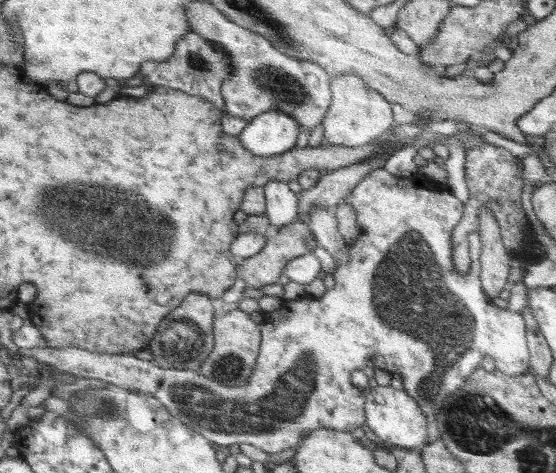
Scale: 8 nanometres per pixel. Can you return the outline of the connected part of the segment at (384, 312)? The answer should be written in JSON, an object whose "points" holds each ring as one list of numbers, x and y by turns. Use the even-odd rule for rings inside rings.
{"points":[[378,168,371,171,356,185,355,190,346,198,344,201,348,205,355,209,355,213,358,214,359,225,363,228,363,235,358,237,352,245,350,250,350,261,346,265,338,266,333,273,334,286,327,289,321,297,315,298,312,296,301,297,299,300,283,301,281,306,272,312,263,312,264,323,261,324,260,329,263,329,263,347,260,348,260,355,255,365,254,373,247,384,243,386,220,386,220,384,214,380,208,379,204,374,200,374,198,371,192,369,164,369,162,366,157,366,155,363,147,360,141,360,135,357,135,353,128,354,122,353,120,355,110,355,105,353,92,353,79,347,64,347,62,349,52,349,46,346,45,348,20,348,18,351,19,357,33,357,38,363,46,363,57,368,58,372,67,372,73,374,75,378,92,378,101,379,106,383,115,385,116,387,124,388,127,390,136,390,140,393,148,393,154,398,158,398,160,402,166,406,171,412,172,417,179,418,184,425,191,426,196,433,201,433,208,441,216,442,218,447,226,449,234,443,248,443,248,445,254,445,258,449,263,449,266,453,270,453,276,456,282,450,290,447,295,447,302,441,303,437,310,430,315,429,331,429,331,430,342,430,345,432,352,432,353,429,360,428,365,423,365,398,362,395,360,388,354,387,350,383,350,373,354,369,363,370,365,367,372,367,376,369,388,370,388,373,398,373,402,376,402,383,404,385,404,391,406,394,411,395,412,398,421,407,422,412,428,417,435,418,437,413,442,409,444,401,447,400,448,395,458,392,460,387,463,387,467,383,468,379,471,379,472,372,475,371,478,365,481,365,484,357,490,357,493,359,496,369,505,373,506,375,519,376,520,374,527,373,530,368,531,354,530,348,527,345,527,328,526,321,523,314,509,310,507,307,501,308,496,307,490,303,488,295,482,291,480,285,480,259,483,253,483,246,481,237,477,232,472,232,467,235,467,241,470,248,470,270,466,273,460,273,455,267,455,247,452,244,452,233,454,229,458,227,459,221,463,219,463,212,465,210,464,203,462,203,454,194,450,191,446,191,444,187,436,189,430,179,426,180,426,177,414,174,410,177,403,175,396,176,390,173,386,168],[440,299,444,299,446,305,436,305,440,303],[416,305,424,305,426,307,426,315,422,315,424,311,422,309,414,309]]}

